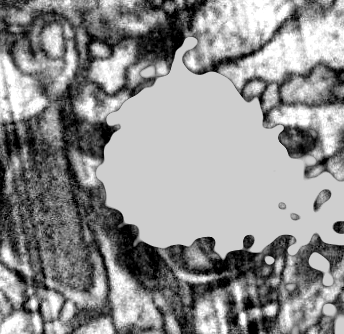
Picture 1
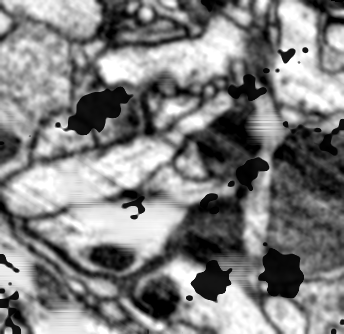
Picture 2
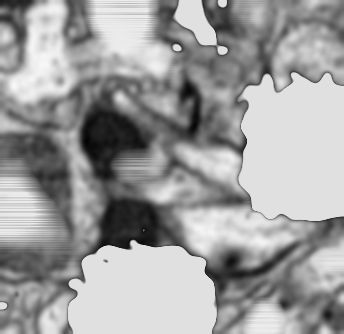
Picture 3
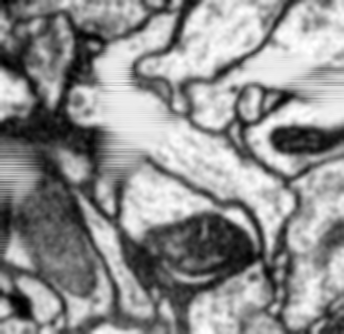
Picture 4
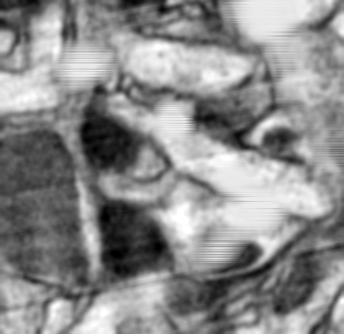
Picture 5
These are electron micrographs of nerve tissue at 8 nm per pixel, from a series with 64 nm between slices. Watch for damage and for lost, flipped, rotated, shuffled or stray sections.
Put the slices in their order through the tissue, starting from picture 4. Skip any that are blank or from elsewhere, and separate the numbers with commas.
4, 1, 5, 2, 3

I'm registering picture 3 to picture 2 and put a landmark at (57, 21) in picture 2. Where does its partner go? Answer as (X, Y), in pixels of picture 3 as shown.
(286, 21)

